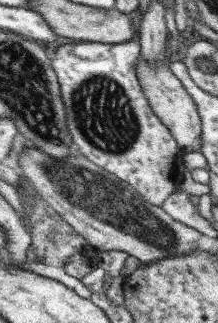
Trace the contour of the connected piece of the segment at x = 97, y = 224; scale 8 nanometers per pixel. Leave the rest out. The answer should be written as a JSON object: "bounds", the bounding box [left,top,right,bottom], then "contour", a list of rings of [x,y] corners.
{"bounds":[18,147,200,264],"contour":[[[25,147],[18,153],[18,166],[22,174],[31,180],[33,190],[37,196],[61,218],[68,226],[87,240],[87,244],[97,252],[101,251],[123,251],[127,255],[132,255],[139,259],[141,264],[169,257],[180,256],[183,254],[197,251],[197,240],[200,234],[187,227],[181,222],[171,219],[167,213],[164,213],[159,206],[149,204],[143,197],[131,186],[119,179],[115,175],[108,173],[91,163],[85,156],[77,153],[73,159],[51,159],[49,155],[41,153],[35,147]]]}

